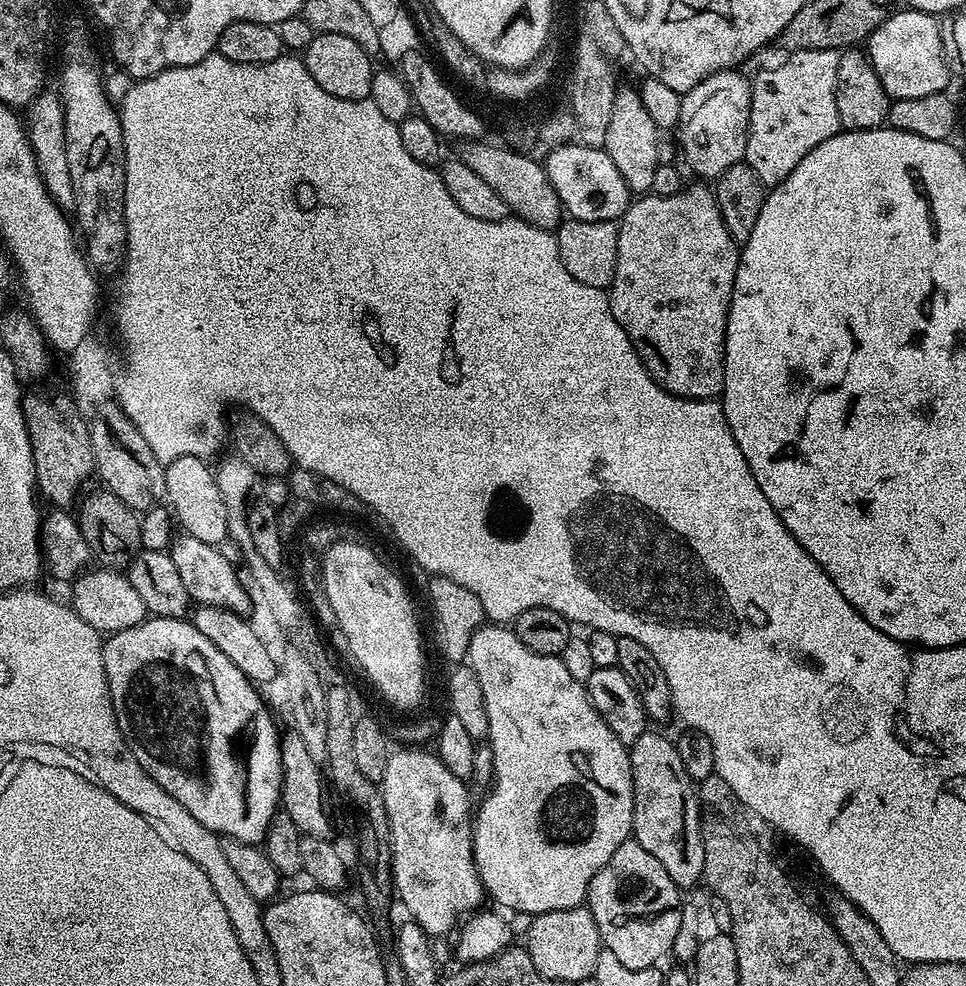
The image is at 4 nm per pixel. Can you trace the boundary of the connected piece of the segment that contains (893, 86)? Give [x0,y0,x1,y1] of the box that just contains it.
[868,10,950,100]

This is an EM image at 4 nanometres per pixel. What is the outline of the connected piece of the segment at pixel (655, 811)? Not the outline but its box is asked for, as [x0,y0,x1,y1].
[630,730,706,890]

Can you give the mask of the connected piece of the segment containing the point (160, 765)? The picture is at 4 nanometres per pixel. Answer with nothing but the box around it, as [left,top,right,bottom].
[103,618,280,845]

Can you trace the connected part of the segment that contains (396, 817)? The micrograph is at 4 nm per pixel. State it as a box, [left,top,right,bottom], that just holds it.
[378,746,486,938]

